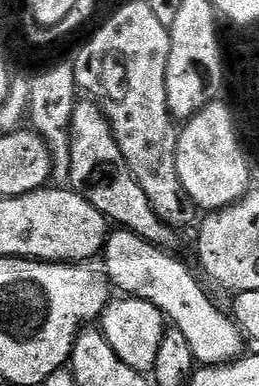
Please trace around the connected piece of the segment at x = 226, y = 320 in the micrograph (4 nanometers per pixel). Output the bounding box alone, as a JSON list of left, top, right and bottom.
[103,231,243,366]

